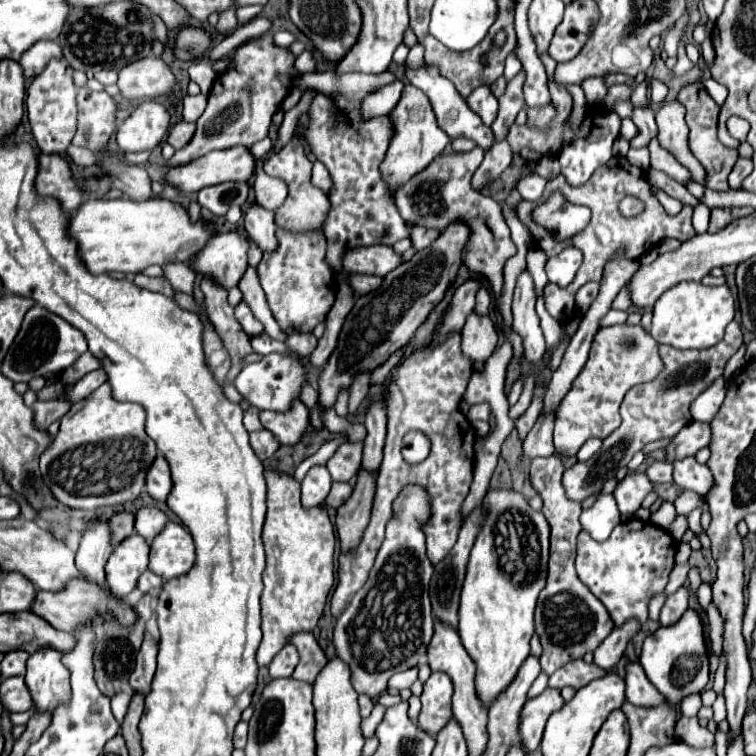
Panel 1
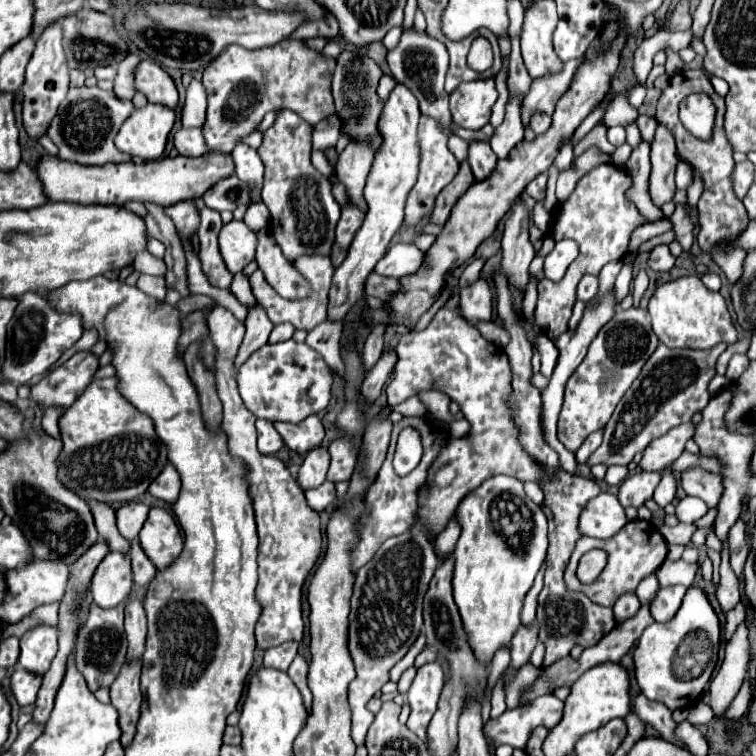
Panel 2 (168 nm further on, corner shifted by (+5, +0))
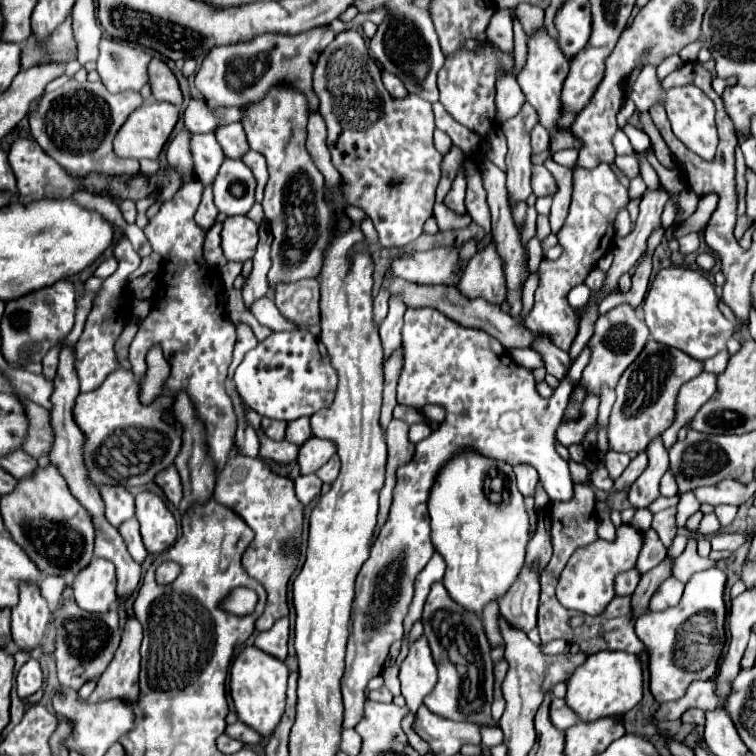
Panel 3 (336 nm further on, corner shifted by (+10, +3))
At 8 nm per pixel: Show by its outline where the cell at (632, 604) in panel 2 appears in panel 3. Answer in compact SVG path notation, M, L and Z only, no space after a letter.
M636 568L622 572L620 576L616 576L614 580L614 588L616 588L616 596L630 596L636 590L636 584L640 580L640 574Z

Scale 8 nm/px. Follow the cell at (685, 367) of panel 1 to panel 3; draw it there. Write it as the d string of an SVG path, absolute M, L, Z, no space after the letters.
M650 340L640 356L628 366L616 386L616 402L608 424L608 450L642 452L652 436L660 436L676 418L676 398L682 384L704 372L704 362L680 354L656 340Z

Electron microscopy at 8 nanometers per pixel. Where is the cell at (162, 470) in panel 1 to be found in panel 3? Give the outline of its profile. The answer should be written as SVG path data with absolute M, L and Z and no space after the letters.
M164 468L164 472L160 472L160 476L156 476L154 480L162 492L166 494L166 498L178 506L182 500L182 484L180 484L180 476L176 472L176 468Z

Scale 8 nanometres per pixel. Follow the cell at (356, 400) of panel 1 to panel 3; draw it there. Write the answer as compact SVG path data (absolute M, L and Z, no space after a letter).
M384 290L378 292L378 296L374 298L374 324L382 324L384 316L388 312L388 294Z

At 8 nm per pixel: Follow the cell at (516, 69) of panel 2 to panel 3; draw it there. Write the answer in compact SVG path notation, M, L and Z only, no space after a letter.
M496 10L490 26L488 26L488 40L496 44L502 52L514 56L514 32L512 32L512 16L510 10Z

